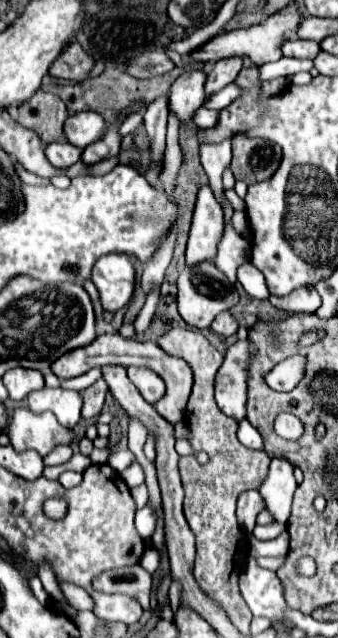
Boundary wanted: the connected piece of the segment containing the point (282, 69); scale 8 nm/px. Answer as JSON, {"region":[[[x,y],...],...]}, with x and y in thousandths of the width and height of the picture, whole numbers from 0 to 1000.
{"region":[[[825,91],[820,97],[802,97],[802,100],[778,100],[766,103],[766,119],[772,125],[802,125],[802,122],[825,122],[825,119],[867,119],[891,110],[920,110],[926,107],[926,94],[908,94],[908,91]]]}

